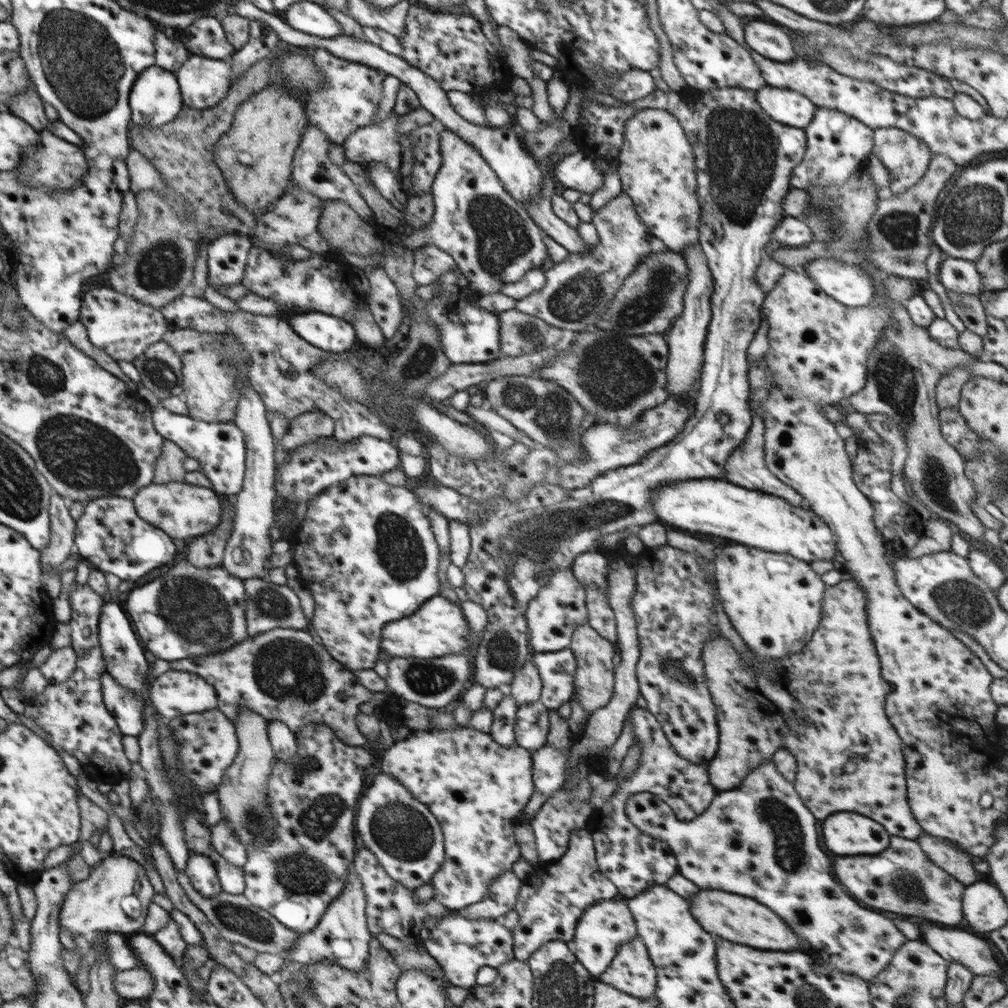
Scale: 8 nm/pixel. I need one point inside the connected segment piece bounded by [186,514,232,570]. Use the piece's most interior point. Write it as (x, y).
(206, 551)

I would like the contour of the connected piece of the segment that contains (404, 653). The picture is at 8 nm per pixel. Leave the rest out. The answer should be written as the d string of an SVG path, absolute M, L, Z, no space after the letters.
M438 594L424 601L416 612L386 624L381 631L380 647L385 658L416 656L420 659L435 659L448 653L460 652L477 639L476 635L470 633L461 604L454 604Z

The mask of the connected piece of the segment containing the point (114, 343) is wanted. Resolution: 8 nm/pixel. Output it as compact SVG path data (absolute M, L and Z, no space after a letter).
M92 288L90 292L86 292L79 321L86 326L90 342L106 351L117 362L132 362L137 356L144 355L153 344L164 340L166 332L172 327L161 309L134 300L111 288Z

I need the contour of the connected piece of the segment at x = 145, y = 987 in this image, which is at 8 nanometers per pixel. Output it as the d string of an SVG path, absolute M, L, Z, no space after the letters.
M143 967L118 971L113 977L118 996L126 1000L146 999L153 991L153 979Z

